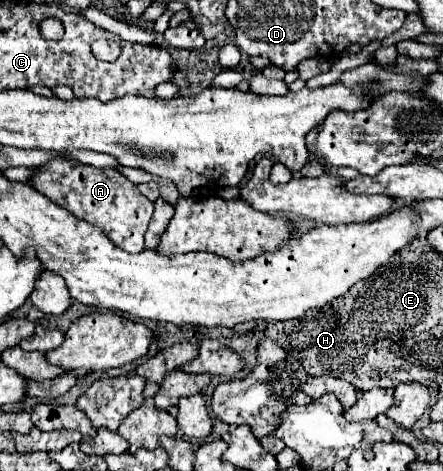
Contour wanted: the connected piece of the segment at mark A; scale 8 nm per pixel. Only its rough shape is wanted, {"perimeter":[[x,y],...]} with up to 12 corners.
{"perimeter":[[67,159],[31,181],[55,205],[145,249],[155,207],[119,171]]}

